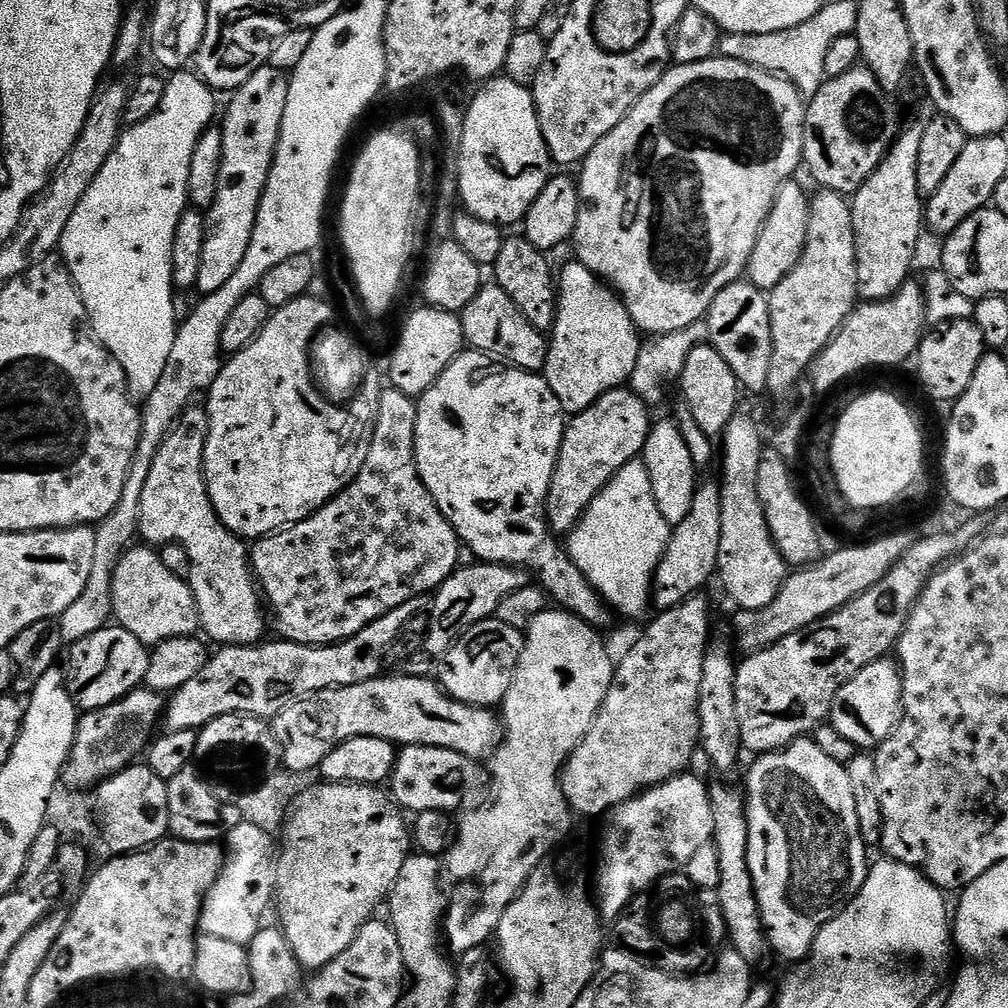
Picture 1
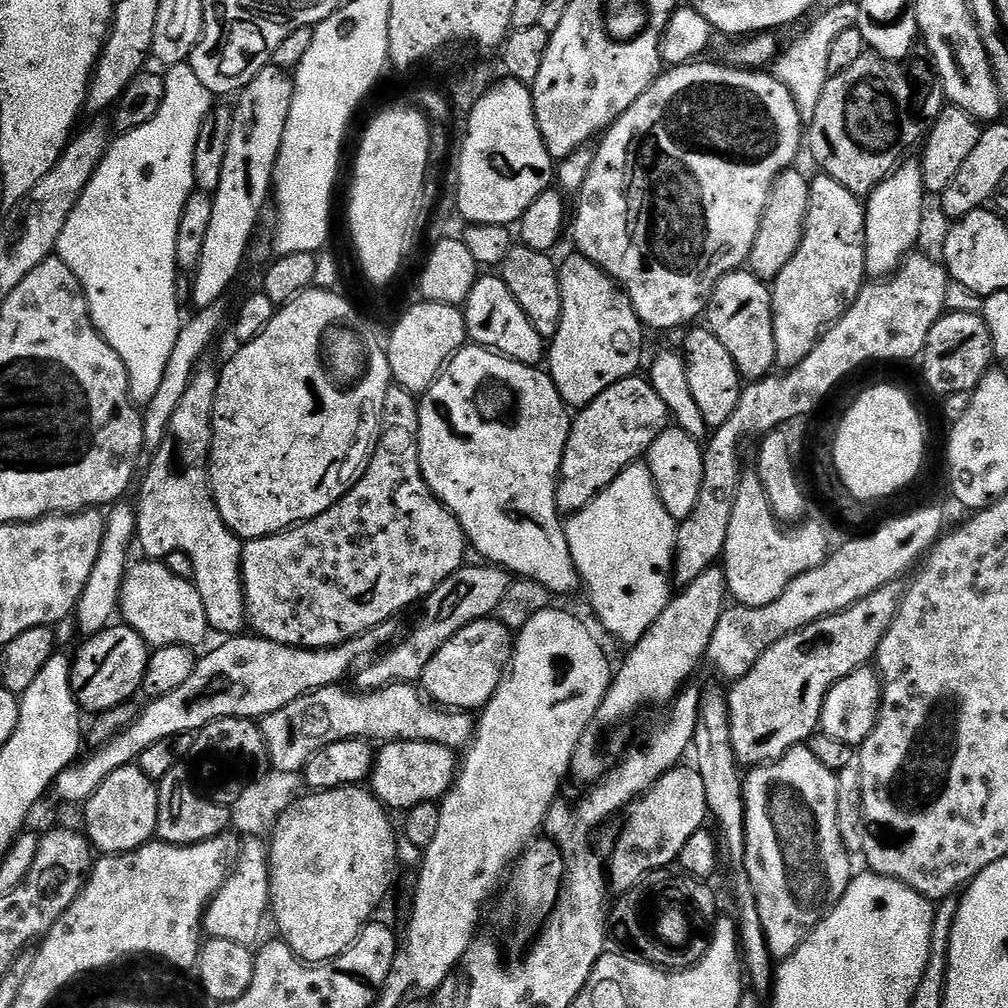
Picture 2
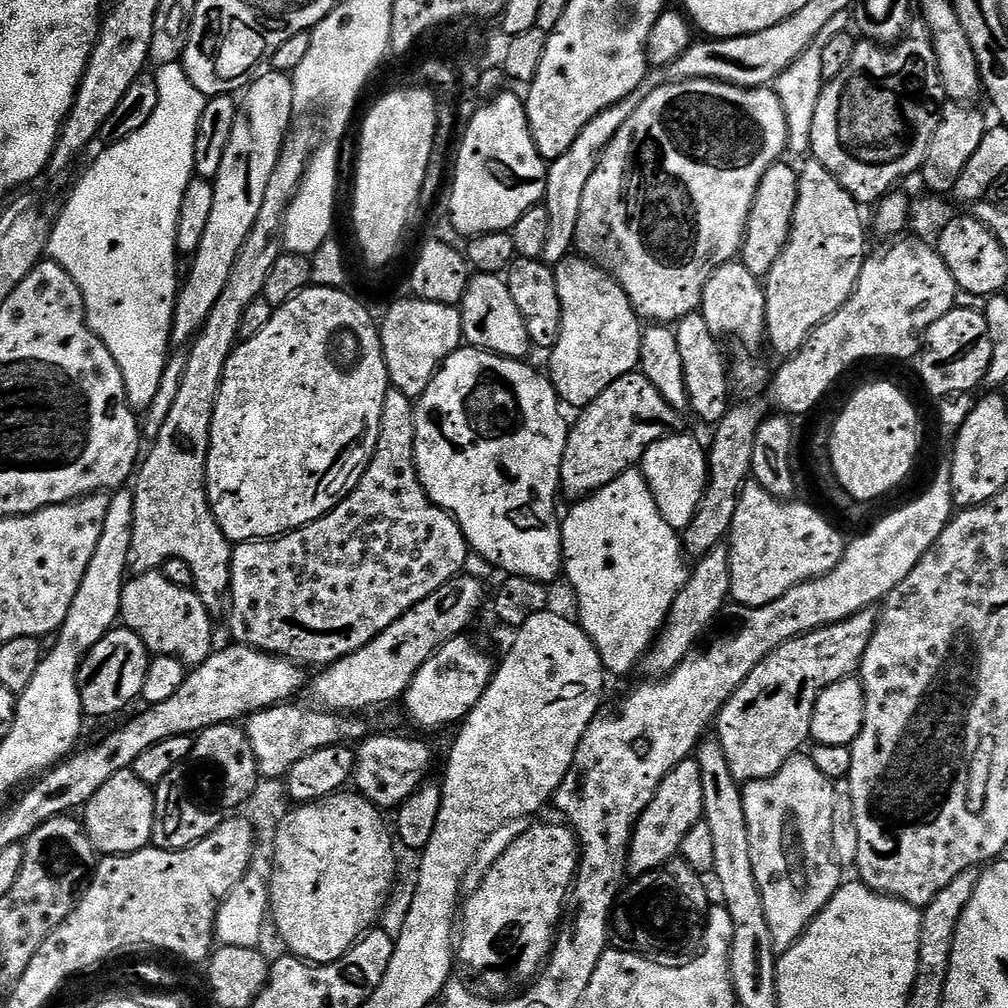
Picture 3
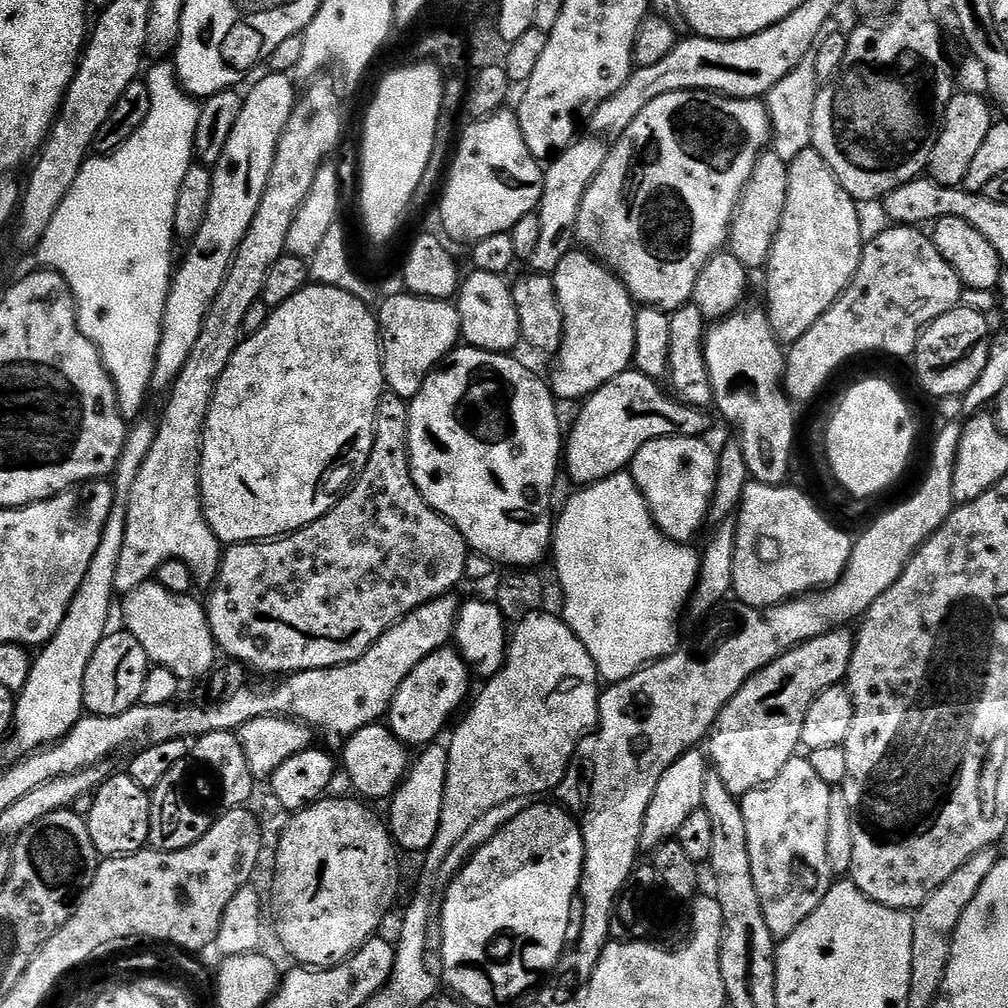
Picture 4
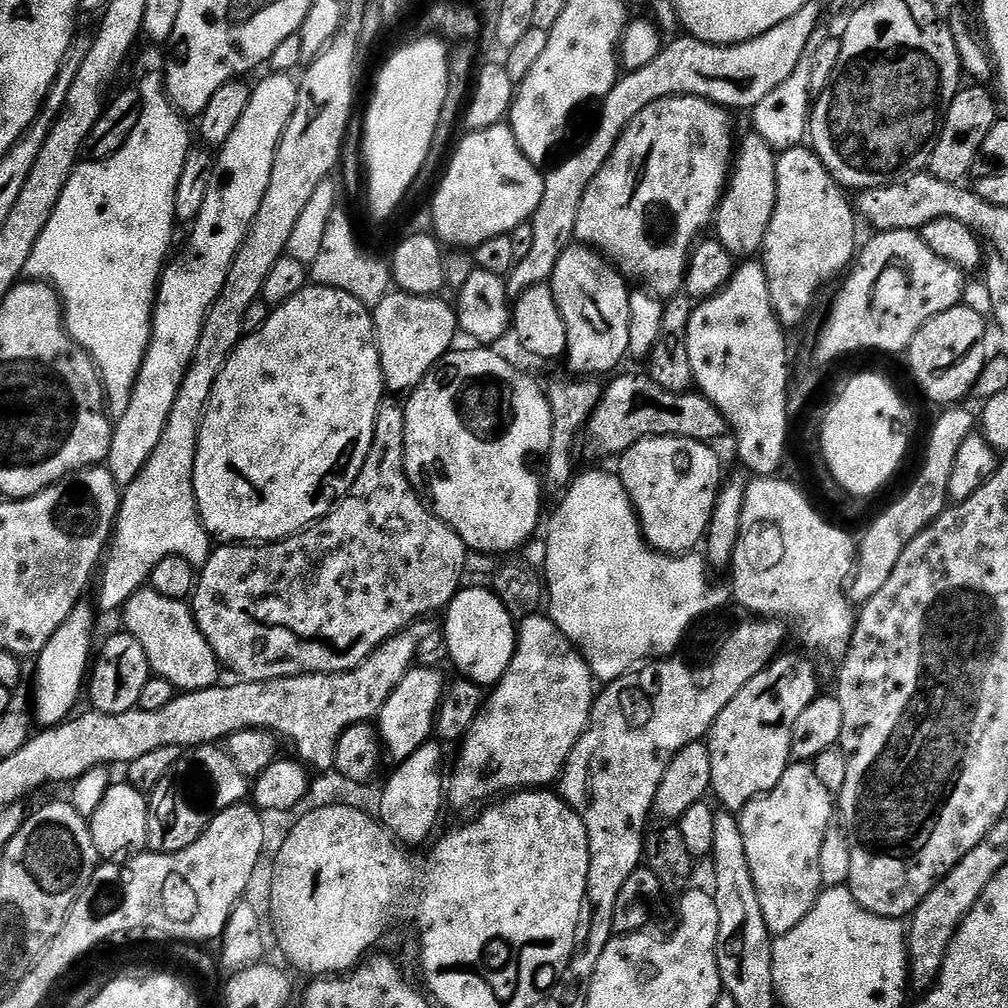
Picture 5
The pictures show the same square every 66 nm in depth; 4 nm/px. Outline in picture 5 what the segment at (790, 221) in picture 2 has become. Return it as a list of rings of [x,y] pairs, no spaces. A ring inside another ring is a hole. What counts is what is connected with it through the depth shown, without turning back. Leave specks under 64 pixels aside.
[[[750,134],[741,144],[739,141],[728,187],[724,189],[714,217],[715,239],[734,258],[755,257],[752,255],[755,252],[757,255],[764,247],[766,230],[770,230],[770,218],[774,218],[774,206],[778,198],[776,158],[777,153],[757,134]]]

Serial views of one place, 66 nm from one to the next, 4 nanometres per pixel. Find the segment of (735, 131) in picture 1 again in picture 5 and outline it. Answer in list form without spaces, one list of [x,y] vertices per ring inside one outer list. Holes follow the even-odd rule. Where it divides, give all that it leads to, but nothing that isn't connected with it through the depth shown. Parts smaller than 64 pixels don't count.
[[[669,96],[666,100],[659,100],[642,114],[638,114],[630,122],[630,126],[620,136],[620,140],[614,146],[606,166],[598,170],[594,182],[586,190],[582,198],[582,206],[578,210],[578,222],[576,223],[575,239],[581,245],[587,246],[600,253],[621,276],[629,281],[641,280],[643,287],[654,296],[661,298],[671,298],[683,289],[684,274],[688,271],[688,257],[692,255],[694,245],[701,239],[704,227],[713,223],[716,215],[716,208],[720,204],[720,198],[724,195],[724,189],[728,187],[728,178],[732,171],[734,140],[732,144],[732,120],[729,109],[721,108],[718,104],[713,104],[710,100],[703,100],[701,96]]]

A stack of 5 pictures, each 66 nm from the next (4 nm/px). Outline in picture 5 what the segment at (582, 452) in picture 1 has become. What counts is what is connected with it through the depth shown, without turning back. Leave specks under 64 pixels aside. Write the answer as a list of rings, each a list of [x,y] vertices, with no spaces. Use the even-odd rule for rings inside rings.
[[[647,375],[620,376],[612,380],[603,389],[600,402],[592,417],[588,419],[586,440],[592,443],[596,452],[604,456],[619,457],[630,446],[642,442],[651,436],[685,436],[687,440],[701,440],[711,445],[712,440],[729,431],[724,415],[699,391],[674,394],[662,390]]]

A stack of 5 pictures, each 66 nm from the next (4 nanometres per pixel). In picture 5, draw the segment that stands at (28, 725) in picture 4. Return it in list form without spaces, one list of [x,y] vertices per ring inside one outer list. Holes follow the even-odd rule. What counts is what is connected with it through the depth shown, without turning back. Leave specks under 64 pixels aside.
[[[89,601],[77,603],[70,612],[70,617],[54,632],[50,642],[36,658],[34,718],[41,727],[59,727],[75,711],[73,708],[80,696],[83,682],[85,685],[92,660],[95,615],[97,616],[95,607]]]

